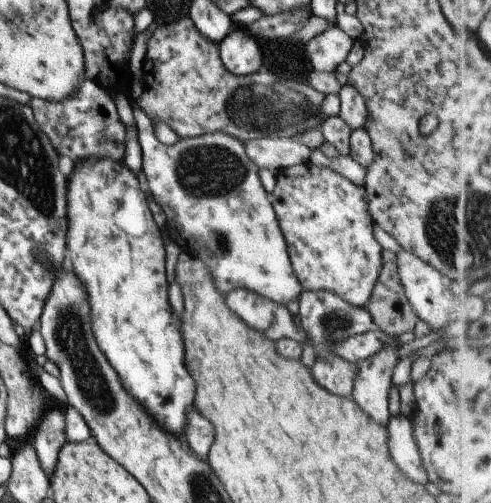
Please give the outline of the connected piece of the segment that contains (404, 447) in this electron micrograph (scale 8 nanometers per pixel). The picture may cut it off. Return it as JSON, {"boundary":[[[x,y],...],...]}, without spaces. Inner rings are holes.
{"boundary":[[[401,413],[398,415],[389,415],[386,425],[387,446],[393,462],[405,476],[413,482],[429,486],[430,481],[427,472],[422,465],[418,448],[413,438],[413,427],[410,419],[404,417]]]}

